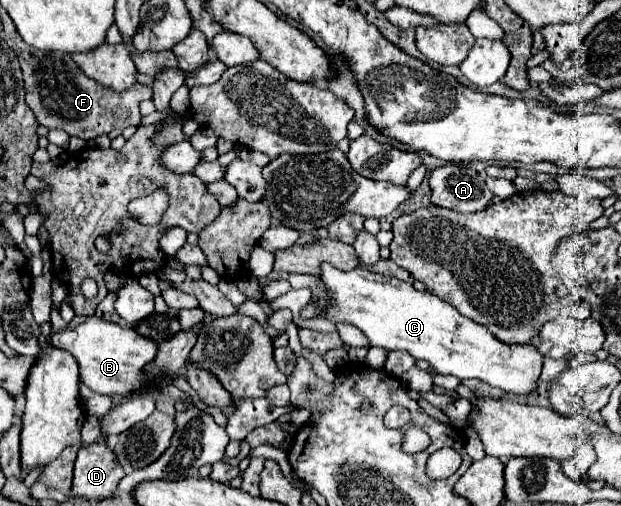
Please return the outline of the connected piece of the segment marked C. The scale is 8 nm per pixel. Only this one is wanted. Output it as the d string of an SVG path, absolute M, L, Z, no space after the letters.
M324 263L320 279L328 285L334 301L332 307L322 305L326 319L332 323L342 321L356 325L370 339L370 345L388 351L404 349L414 359L428 361L440 375L478 379L520 399L526 399L538 391L544 355L532 343L502 343L488 329L460 315L446 301L440 301L440 297L428 291L416 291L404 281L370 273L368 269L340 271Z

